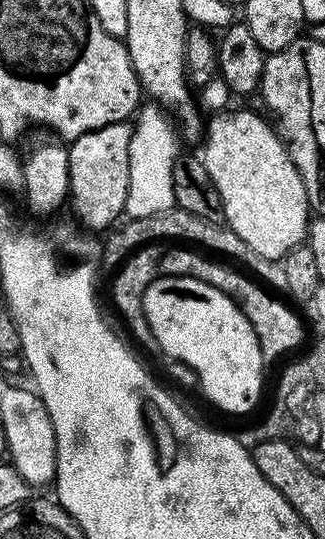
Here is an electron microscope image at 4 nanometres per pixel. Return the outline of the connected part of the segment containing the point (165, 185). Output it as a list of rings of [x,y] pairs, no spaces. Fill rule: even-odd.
[[[144,102],[138,109],[129,143],[129,196],[126,199],[124,212],[128,218],[145,218],[148,215],[161,214],[174,208],[175,196],[173,195],[172,171],[173,163],[179,156],[178,132],[175,131],[170,121],[165,117],[166,112],[158,102]]]

